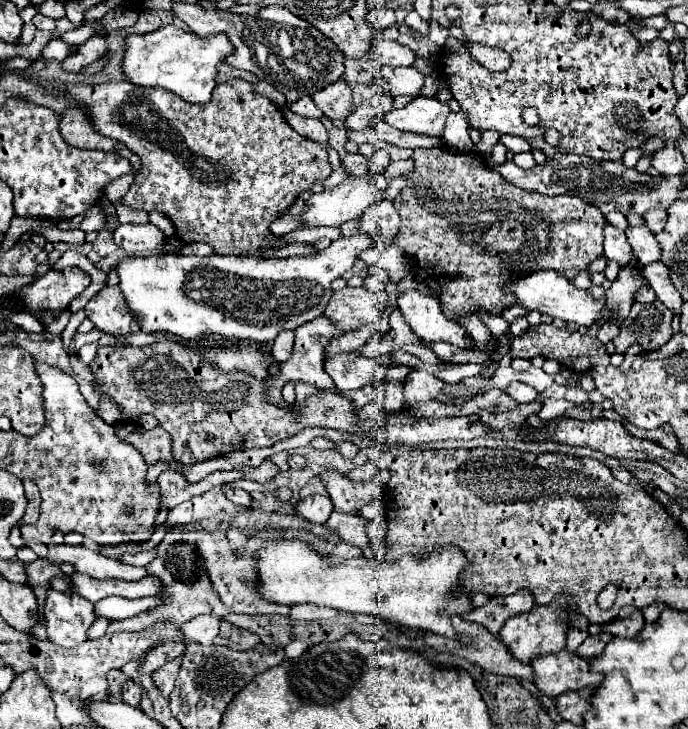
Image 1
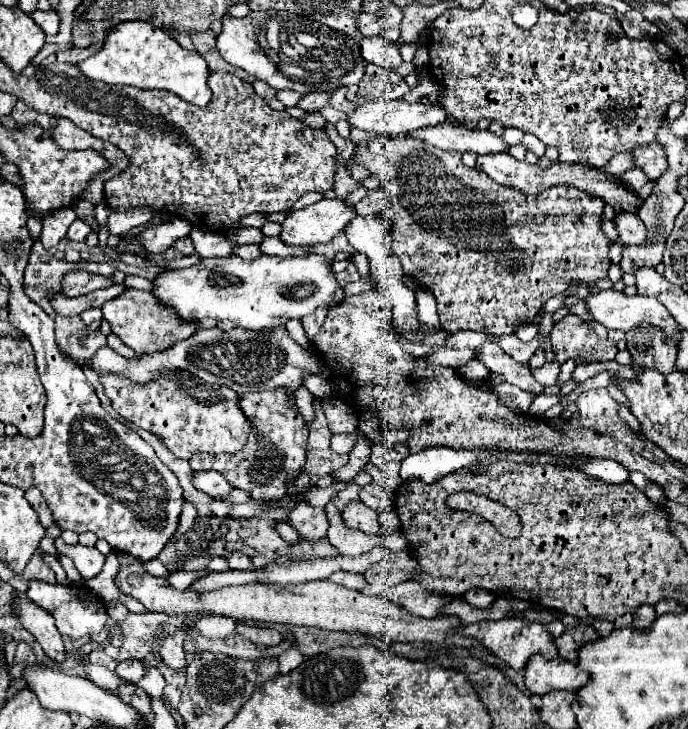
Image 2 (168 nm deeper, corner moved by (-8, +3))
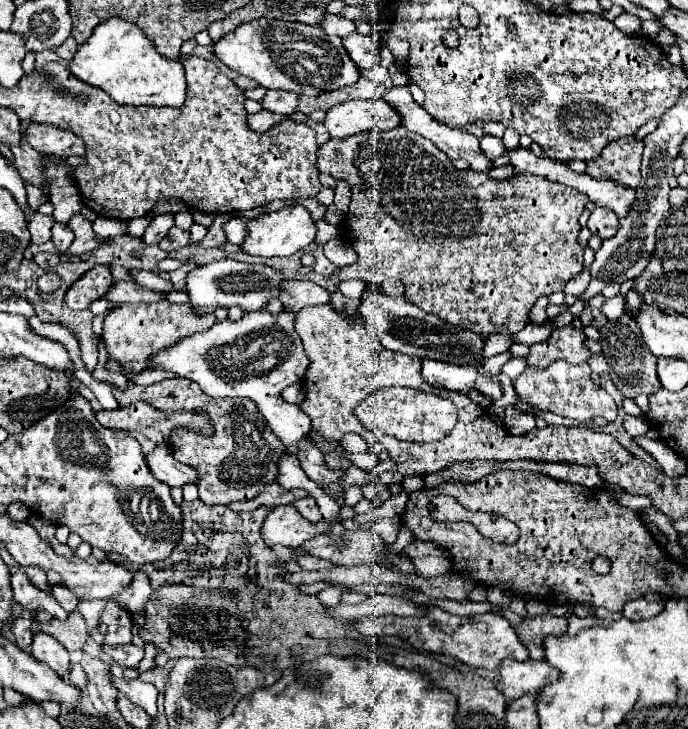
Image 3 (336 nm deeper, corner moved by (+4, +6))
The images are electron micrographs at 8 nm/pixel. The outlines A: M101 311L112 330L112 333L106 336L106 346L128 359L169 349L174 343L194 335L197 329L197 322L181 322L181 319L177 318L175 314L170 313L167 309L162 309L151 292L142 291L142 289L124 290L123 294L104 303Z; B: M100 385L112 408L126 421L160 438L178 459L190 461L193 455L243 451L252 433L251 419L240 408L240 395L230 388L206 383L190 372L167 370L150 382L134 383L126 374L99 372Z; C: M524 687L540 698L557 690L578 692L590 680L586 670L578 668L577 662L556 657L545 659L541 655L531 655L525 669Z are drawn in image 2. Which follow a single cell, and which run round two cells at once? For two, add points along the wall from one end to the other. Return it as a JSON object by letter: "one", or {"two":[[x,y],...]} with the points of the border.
{"A":{"two":[[112,333],[126,344],[140,354]]},"B":"one","C":"one"}

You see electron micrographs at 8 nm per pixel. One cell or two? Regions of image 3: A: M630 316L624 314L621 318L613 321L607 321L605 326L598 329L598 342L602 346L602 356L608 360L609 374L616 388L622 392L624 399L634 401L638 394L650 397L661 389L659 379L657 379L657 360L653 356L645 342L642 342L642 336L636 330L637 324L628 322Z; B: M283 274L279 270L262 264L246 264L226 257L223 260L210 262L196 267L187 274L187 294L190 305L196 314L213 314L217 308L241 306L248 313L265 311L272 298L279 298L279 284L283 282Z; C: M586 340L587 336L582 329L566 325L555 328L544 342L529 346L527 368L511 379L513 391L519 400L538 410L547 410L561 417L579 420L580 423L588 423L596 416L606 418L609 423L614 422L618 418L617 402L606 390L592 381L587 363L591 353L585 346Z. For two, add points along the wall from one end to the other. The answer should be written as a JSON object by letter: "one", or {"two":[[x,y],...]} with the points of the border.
{"A":"one","B":"one","C":{"two":[[586,362],[572,363],[565,359],[556,359],[543,369],[527,367]]}}

